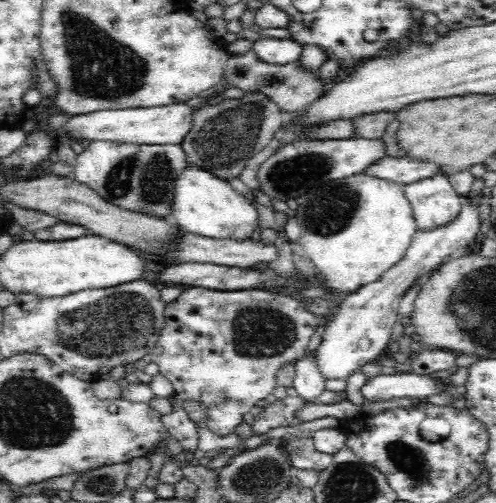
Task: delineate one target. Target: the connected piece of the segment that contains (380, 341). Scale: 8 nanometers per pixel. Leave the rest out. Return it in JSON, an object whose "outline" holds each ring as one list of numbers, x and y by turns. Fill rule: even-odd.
{"outline":[[465,198,460,200,460,206,458,216,452,218,450,222,442,224,442,226,436,226,432,230,416,230,414,236,410,239,406,252,402,255,398,262,394,263,384,274,380,275,378,280,369,282,366,286,362,286,357,292,350,293,350,295,344,300,341,306,337,309,332,320,327,323,326,329,322,334,322,342,313,351,313,361,315,368,319,370,319,373,326,379,332,380,346,380,349,376,352,376,357,370,360,370,362,366,366,366,368,362,372,362,374,358,378,356,384,356,388,342,392,338,392,328,394,324,399,322,400,314,399,306,406,292,409,291,416,281,428,274,430,270,434,270,443,260,449,258,451,254,454,254,459,248,468,246,472,242,476,242,476,237,480,234,480,210,478,198]]}

